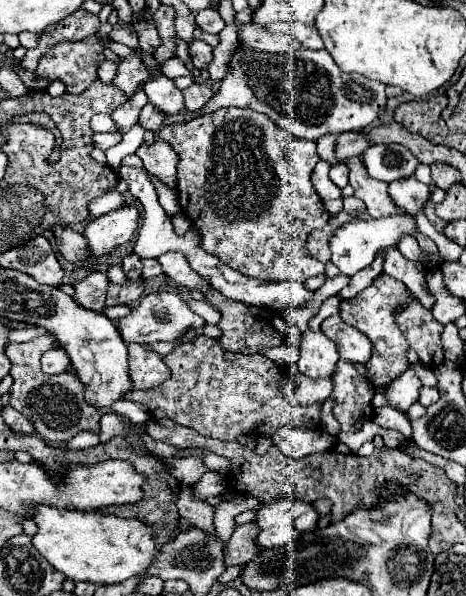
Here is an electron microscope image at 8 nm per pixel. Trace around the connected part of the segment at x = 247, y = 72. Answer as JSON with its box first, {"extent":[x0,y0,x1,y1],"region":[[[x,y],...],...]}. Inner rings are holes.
{"extent":[204,49,386,141],"region":[[[236,49],[228,71],[220,91],[204,105],[208,113],[214,113],[220,107],[250,107],[302,139],[316,141],[328,133],[340,135],[364,129],[378,119],[378,113],[386,105],[386,85],[362,75],[346,75],[326,49],[300,49],[292,55]],[[352,83],[356,85],[356,93],[352,91]]]}

